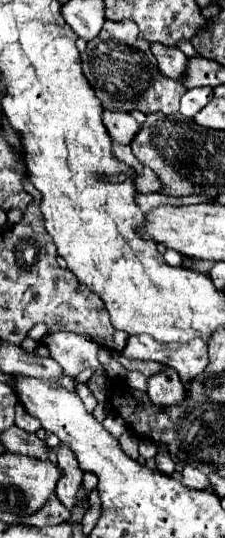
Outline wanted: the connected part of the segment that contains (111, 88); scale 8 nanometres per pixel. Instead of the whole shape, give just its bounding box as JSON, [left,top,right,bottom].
[82,19,186,115]

